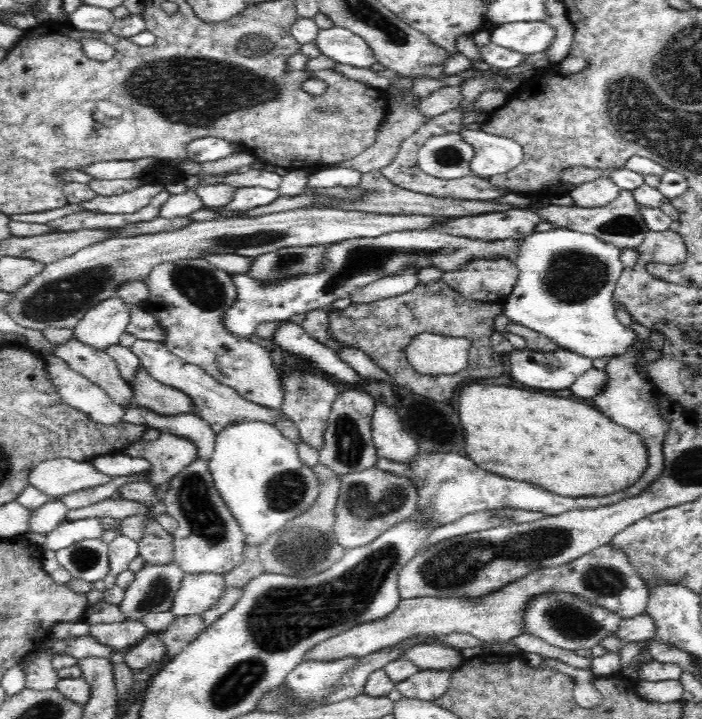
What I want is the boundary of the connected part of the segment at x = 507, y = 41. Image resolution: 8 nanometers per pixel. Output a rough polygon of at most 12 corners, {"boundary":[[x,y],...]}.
{"boundary":[[544,21],[500,24],[492,43],[525,55],[552,46]]}

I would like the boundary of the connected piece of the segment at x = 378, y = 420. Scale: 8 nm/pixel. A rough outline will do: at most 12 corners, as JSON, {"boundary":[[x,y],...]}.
{"boundary":[[376,402],[371,425],[379,458],[406,464],[418,443],[390,405]]}

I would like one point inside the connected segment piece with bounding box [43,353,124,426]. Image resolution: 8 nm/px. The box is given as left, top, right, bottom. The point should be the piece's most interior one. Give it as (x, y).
(77, 391)

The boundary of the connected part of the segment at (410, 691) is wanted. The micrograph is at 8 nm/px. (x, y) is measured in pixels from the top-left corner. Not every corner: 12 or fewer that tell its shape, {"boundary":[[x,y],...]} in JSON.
{"boundary":[[426,670],[397,682],[405,698],[433,702],[448,692],[452,671]]}

